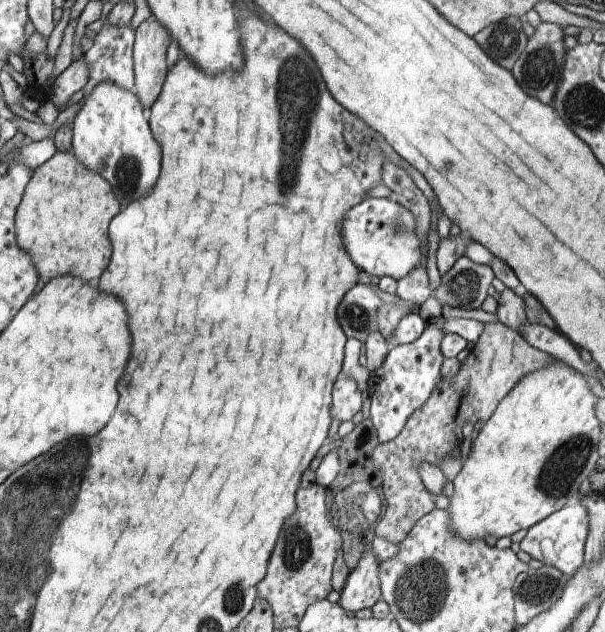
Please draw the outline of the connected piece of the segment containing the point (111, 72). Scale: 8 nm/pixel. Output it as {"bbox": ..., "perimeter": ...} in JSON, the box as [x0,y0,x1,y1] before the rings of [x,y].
{"bbox":[83,18,136,96],"perimeter":[[[105,18],[101,30],[94,38],[93,47],[83,54],[90,69],[89,81],[83,89],[85,96],[91,94],[91,91],[101,82],[113,82],[119,87],[134,90],[136,85],[134,59],[135,41],[136,31],[131,28],[130,23],[121,27],[113,25]]]}

